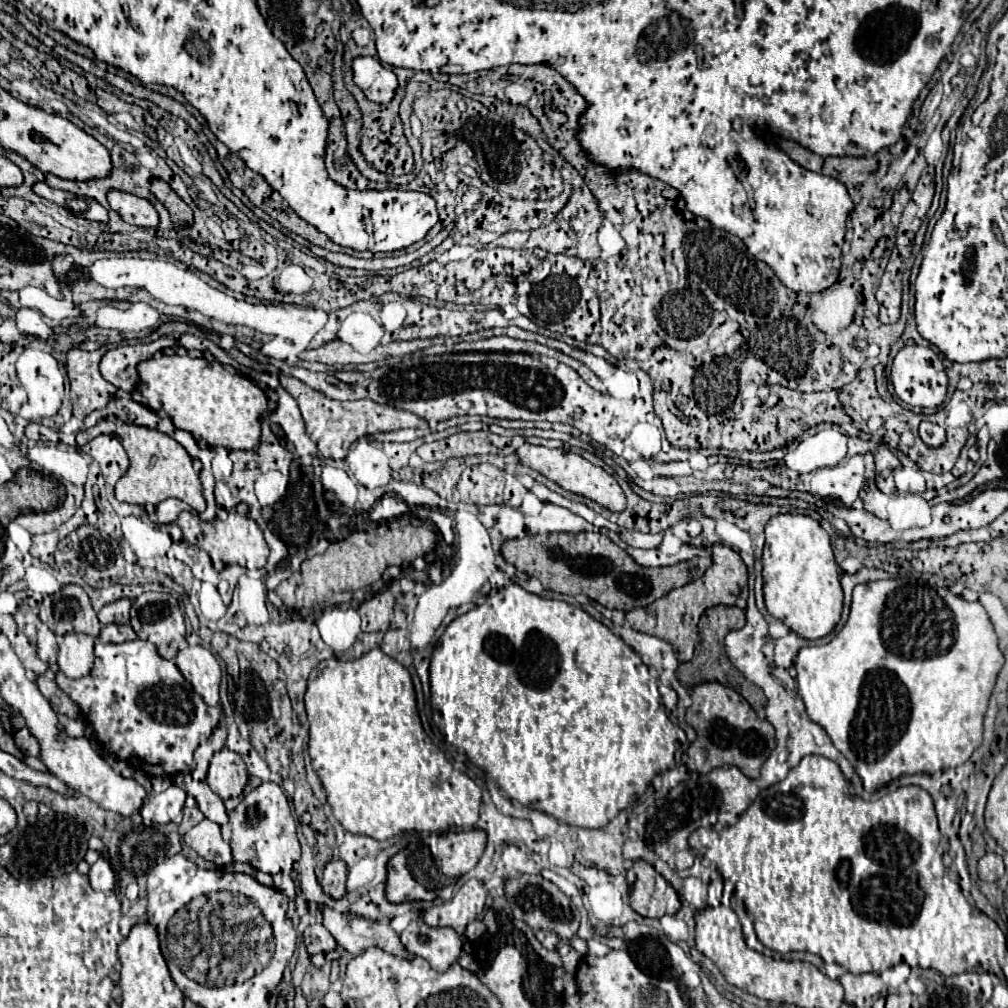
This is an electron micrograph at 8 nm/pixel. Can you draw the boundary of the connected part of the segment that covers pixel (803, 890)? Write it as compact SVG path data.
M807 755L801 759L801 763L797 767L793 767L789 771L789 775L781 783L775 783L769 789L761 791L757 795L757 799L751 803L751 807L739 817L739 821L735 825L725 827L719 833L717 869L723 879L735 879L735 883L747 885L745 907L747 907L747 913L753 917L757 939L765 947L779 951L779 953L789 953L789 951L815 953L825 963L833 961L855 975L883 971L880 975L881 981L885 983L887 989L895 989L895 991L899 987L903 987L905 983L911 983L911 975L915 969L937 969L943 975L957 975L963 971L975 971L975 973L995 971L993 967L999 965L999 961L1007 953L1005 935L993 919L987 917L985 913L981 913L977 907L969 905L961 893L961 887L949 879L947 869L941 863L941 853L937 849L939 847L939 827L937 827L937 817L935 817L931 795L917 785L907 785L907 787L899 787L897 791L893 791L877 801L863 801L861 797L847 795L843 787L847 787L847 780L835 761L831 761L823 755Z

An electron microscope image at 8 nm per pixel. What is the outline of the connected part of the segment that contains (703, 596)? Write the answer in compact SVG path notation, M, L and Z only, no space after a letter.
M723 543L713 545L713 565L705 571L705 575L697 581L687 583L685 587L679 587L671 593L667 593L663 599L657 599L651 603L651 607L645 609L633 609L627 613L627 621L635 631L643 631L649 635L655 635L659 639L665 639L675 647L679 661L691 661L695 645L697 645L697 623L699 617L715 605L735 605L741 589L747 585L747 567L741 561L739 553L735 553L731 547Z

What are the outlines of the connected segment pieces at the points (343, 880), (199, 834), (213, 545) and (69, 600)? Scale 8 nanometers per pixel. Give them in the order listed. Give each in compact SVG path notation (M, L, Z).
M331 859L325 865L323 877L321 877L321 887L327 895L333 899L339 899L345 895L345 885L347 885L347 865L341 859Z
M203 819L199 825L185 833L185 845L219 867L233 863L231 845L221 837L221 827L209 819Z
M183 511L177 517L177 525L183 531L183 539L203 551L209 553L209 557L223 561L225 567L227 565L239 565L239 575L247 575L252 580L259 580L261 578L265 581L267 574L265 564L267 563L267 543L264 541L263 533L259 529L259 525L247 517L241 515L237 511L231 511L229 517L225 521L221 519L213 519L213 521L201 521L195 513Z
M67 585L59 593L55 593L51 601L57 635L67 633L85 633L91 637L99 635L99 619L83 587Z

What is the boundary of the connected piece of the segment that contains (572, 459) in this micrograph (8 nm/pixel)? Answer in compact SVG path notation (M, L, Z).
M525 443L523 447L517 449L517 457L527 467L531 467L531 469L539 471L541 475L545 475L547 479L555 481L565 491L577 493L577 495L581 495L585 499L591 499L591 501L599 503L601 507L605 507L609 511L615 511L615 513L619 513L619 511L625 509L625 493L621 491L621 487L615 481L615 477L611 473L607 473L605 469L589 463L581 455L575 455L575 453L565 451L565 449L547 449L547 447L537 447L537 445Z

